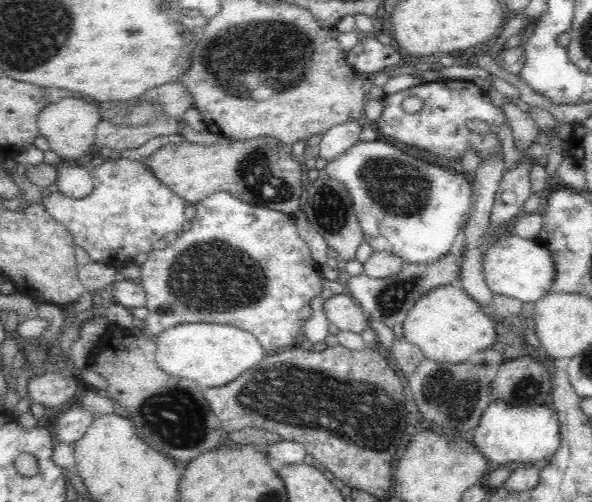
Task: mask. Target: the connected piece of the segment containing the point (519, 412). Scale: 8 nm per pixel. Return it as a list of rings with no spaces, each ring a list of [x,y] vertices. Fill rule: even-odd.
[[[492,400],[484,410],[474,431],[474,445],[487,462],[502,467],[504,464],[537,464],[550,461],[560,446],[560,423],[552,405],[510,406]]]

